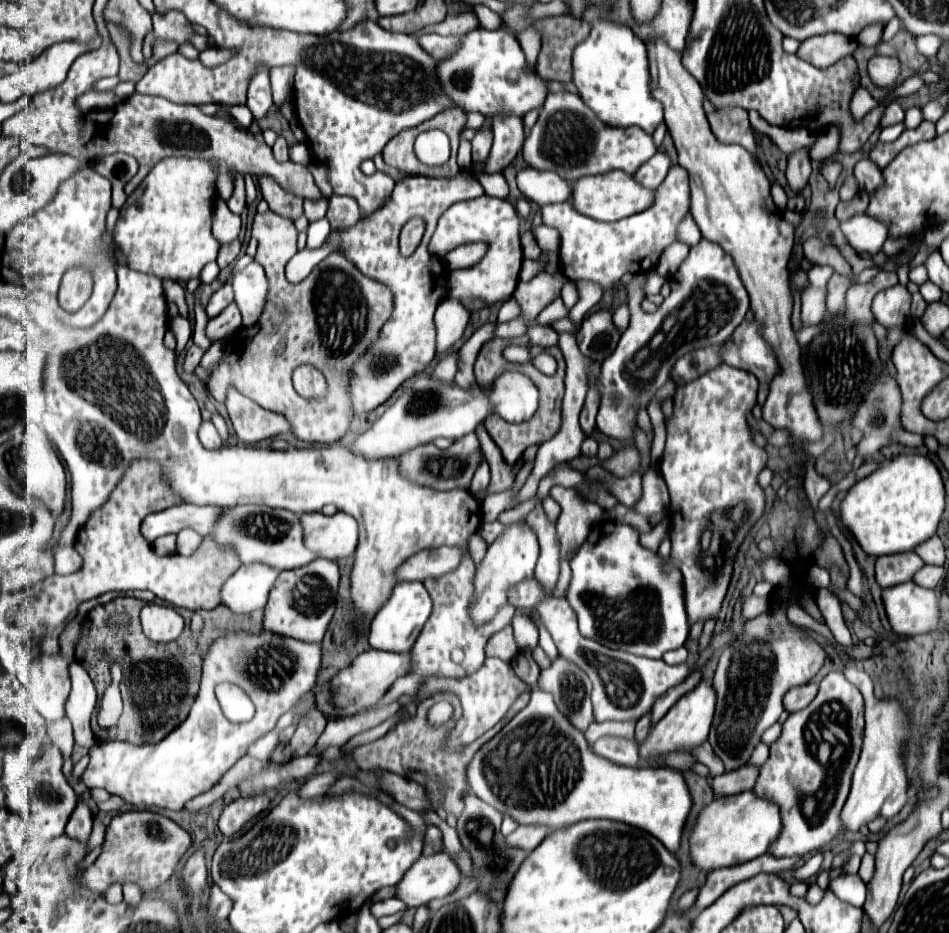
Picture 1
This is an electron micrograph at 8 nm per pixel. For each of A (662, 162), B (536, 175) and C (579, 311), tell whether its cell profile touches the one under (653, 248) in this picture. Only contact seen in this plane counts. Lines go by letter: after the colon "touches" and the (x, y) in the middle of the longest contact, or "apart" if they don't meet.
A: touches (665, 177)
B: touches (554, 202)
C: touches (590, 281)

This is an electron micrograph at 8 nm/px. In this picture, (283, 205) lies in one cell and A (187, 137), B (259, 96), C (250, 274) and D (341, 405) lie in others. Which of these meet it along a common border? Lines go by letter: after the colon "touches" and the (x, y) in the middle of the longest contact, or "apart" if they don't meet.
A: touches (281, 185)
B: apart
C: apart
D: touches (280, 214)

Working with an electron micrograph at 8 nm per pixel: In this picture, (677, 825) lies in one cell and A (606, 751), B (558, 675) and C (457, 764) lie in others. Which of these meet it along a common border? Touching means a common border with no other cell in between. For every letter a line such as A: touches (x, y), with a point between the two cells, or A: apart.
A: touches (611, 761)
B: touches (556, 706)
C: touches (489, 740)

